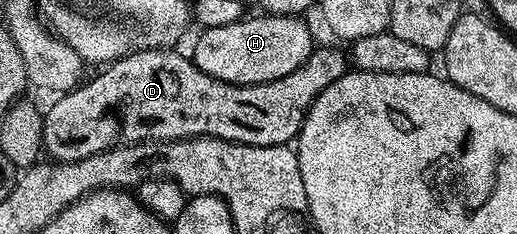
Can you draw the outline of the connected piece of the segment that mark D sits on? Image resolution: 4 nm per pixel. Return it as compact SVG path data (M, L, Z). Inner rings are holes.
M318 45L311 52L311 56L307 56L307 60L303 60L303 64L299 64L299 68L295 68L295 72L287 72L287 76L283 76L279 80L260 82L251 86L236 86L235 84L227 84L226 82L207 76L205 72L193 63L192 57L185 55L184 58L179 51L180 49L170 48L168 50L140 50L135 54L128 54L125 58L120 58L118 62L108 63L102 69L105 70L102 74L95 75L93 79L90 77L88 81L78 86L76 90L71 90L68 94L60 95L54 101L57 103L50 110L46 109L44 111L44 153L54 162L78 162L84 158L90 158L93 154L99 154L104 150L111 150L115 146L124 146L135 142L178 142L180 138L218 138L219 140L238 142L239 144L247 144L248 146L284 146L296 139L297 133L303 128L303 120L311 108L313 99L319 96L319 92L323 92L323 88L327 88L327 84L335 84L335 80L339 80L339 76L348 74L351 69L351 62L347 57L346 51L344 54L343 51L336 50L333 46Z

